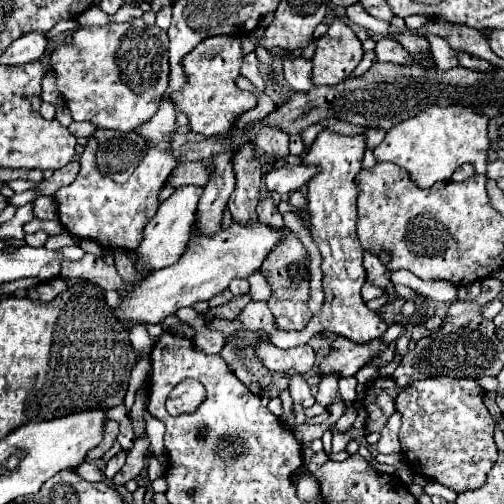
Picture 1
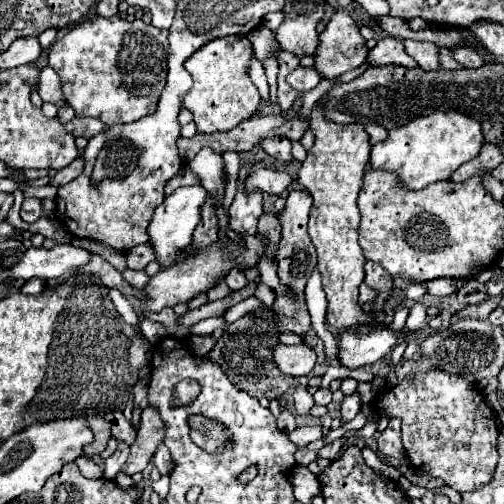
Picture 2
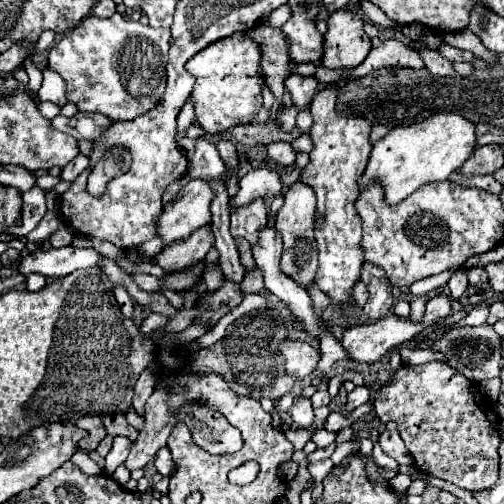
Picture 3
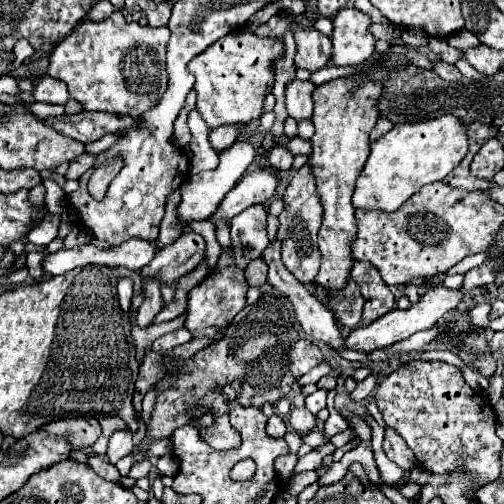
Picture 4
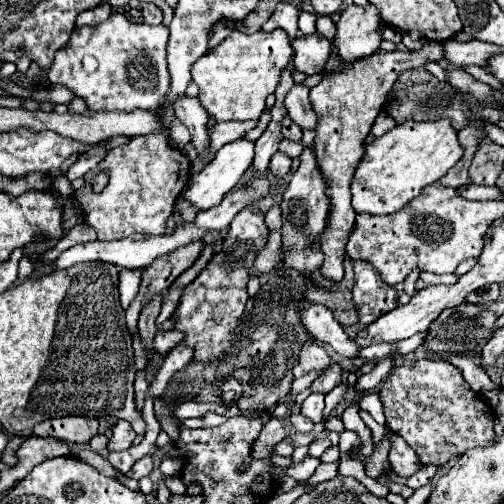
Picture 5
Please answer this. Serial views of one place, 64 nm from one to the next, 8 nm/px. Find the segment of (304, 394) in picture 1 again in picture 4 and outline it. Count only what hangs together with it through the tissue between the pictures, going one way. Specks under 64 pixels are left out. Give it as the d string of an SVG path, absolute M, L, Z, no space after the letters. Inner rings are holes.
M292 406L290 426L292 426L296 432L300 432L300 434L310 432L310 430L314 428L314 420L316 420L316 416L312 416L312 412L308 412L306 406L302 406L302 408Z

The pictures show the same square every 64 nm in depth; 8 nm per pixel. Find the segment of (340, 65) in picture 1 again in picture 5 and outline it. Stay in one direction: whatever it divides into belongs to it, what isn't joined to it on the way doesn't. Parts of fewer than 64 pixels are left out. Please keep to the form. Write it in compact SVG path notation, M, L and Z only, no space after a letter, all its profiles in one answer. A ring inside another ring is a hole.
M346 6L340 12L340 20L336 22L334 46L342 62L352 64L364 56L370 56L378 50L382 38L378 32L382 18L376 6Z

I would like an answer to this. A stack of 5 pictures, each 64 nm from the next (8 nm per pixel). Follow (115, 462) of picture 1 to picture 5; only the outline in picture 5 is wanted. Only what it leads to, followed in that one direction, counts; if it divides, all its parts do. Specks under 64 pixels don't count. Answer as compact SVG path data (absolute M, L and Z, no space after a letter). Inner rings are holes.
M118 420L118 424L114 426L112 430L112 438L108 442L108 450L110 452L120 452L120 450L126 450L132 446L132 440L134 440L134 430L130 428L130 424L126 420Z

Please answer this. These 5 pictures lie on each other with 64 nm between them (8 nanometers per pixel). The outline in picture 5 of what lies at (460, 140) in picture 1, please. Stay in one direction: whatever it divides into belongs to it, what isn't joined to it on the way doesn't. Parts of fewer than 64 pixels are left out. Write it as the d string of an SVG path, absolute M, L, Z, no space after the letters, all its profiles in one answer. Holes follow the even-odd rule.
M448 118L436 122L404 122L366 146L366 156L352 180L352 206L356 212L392 214L416 198L424 186L440 180L464 154L458 132Z

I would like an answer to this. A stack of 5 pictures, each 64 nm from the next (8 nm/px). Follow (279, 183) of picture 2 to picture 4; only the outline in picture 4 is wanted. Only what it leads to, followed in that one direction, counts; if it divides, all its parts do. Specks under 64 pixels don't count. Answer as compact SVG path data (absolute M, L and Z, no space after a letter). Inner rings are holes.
M256 170L256 172L246 174L246 176L236 184L236 188L232 188L232 190L228 192L228 196L222 200L222 204L218 206L216 214L214 214L210 220L212 220L212 222L218 220L218 218L230 220L232 216L240 214L240 212L246 210L248 206L258 204L258 202L266 202L268 198L274 196L276 186L278 186L278 180L276 180L276 176L274 176L272 172L268 172L268 170Z

